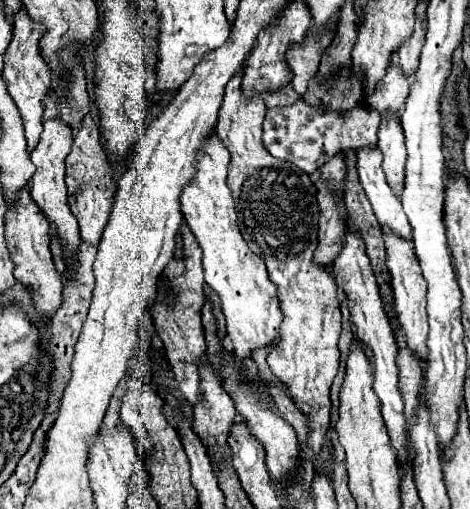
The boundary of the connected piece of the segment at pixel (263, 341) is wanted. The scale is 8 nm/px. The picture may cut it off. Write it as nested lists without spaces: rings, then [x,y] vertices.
[[[213,133],[199,155],[197,175],[181,193],[181,211],[203,251],[205,283],[213,291],[217,291],[221,299],[221,311],[227,321],[227,335],[231,337],[233,351],[237,359],[245,359],[251,357],[253,349],[269,347],[277,339],[283,315],[279,311],[275,293],[277,287],[273,287],[273,283],[269,281],[263,259],[249,251],[237,227],[237,213],[233,207],[231,191],[227,187],[227,167],[229,151],[225,151],[221,141]]]

